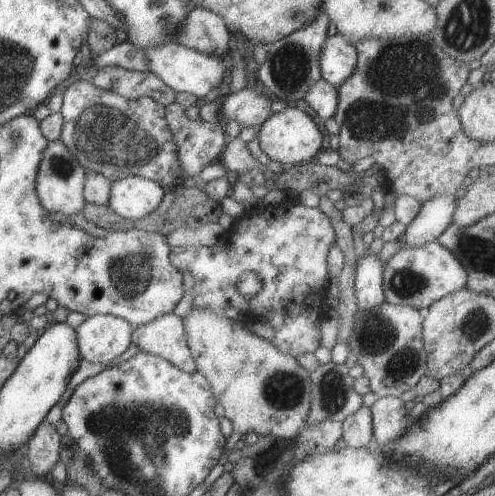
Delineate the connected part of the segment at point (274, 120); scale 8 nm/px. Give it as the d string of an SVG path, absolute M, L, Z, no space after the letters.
M294 105L288 106L282 112L272 113L257 128L259 148L271 161L281 165L293 165L314 160L321 148L321 134L317 126L303 110Z

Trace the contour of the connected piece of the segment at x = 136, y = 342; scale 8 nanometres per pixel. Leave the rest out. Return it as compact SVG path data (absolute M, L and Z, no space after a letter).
M172 312L156 316L155 319L147 322L146 325L133 327L130 344L137 347L139 351L155 356L159 355L183 372L192 373L197 371L193 357L189 352L189 348L187 348L182 318Z

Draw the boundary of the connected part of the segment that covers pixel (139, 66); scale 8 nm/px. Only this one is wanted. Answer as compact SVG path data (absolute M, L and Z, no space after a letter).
M127 40L99 53L91 63L94 69L113 65L132 71L147 71L143 51Z

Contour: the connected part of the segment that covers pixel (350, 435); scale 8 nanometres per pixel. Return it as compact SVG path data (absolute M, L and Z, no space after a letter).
M361 405L341 422L342 440L349 448L360 449L375 443L369 407Z

